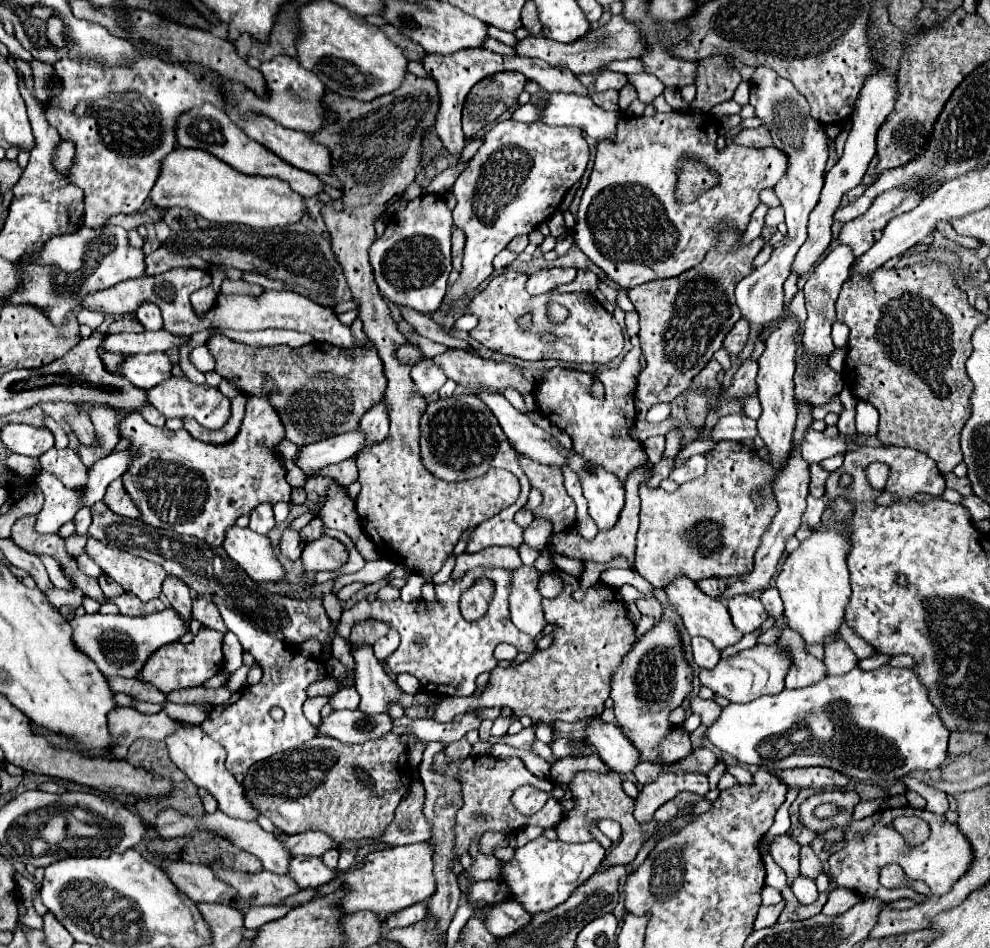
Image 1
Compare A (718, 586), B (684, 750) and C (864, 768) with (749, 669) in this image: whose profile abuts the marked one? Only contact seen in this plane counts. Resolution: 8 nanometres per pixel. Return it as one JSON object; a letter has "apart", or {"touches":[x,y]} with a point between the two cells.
{"A":"apart","B":"apart","C":{"touches":[757,697]}}

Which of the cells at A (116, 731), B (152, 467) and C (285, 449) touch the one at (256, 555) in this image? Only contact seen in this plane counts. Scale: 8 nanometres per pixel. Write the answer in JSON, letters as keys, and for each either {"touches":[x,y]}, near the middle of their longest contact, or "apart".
{"A":"apart","B":{"touches":[226,532]},"C":"apart"}

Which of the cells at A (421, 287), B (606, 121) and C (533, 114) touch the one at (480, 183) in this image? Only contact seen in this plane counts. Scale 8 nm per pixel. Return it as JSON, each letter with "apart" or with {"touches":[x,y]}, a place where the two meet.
{"A":{"touches":[443,297]},"B":{"touches":[562,125]},"C":{"touches":[524,122]}}

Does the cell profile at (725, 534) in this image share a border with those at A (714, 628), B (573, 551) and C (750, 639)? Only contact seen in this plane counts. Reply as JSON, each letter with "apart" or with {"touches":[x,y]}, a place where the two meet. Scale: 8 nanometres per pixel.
{"A":{"touches":[677,578]},"B":{"touches":[638,524]},"C":"apart"}

